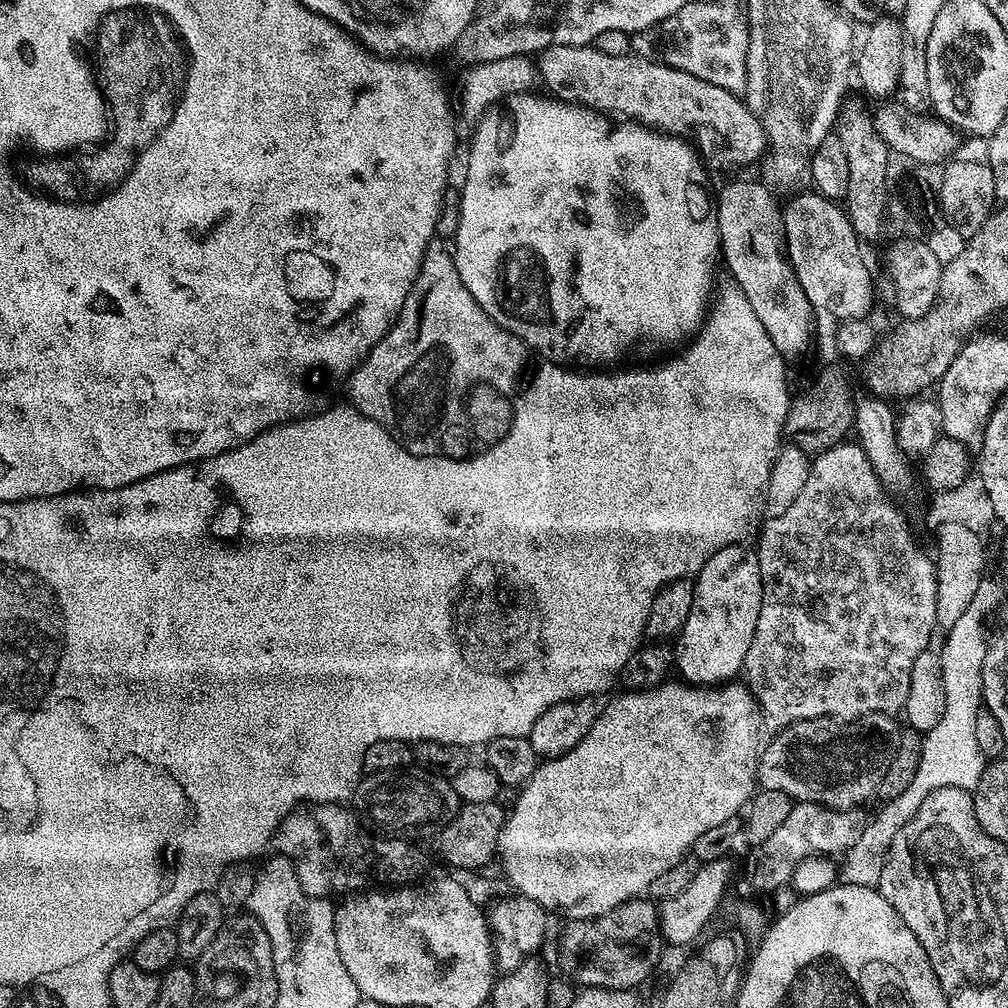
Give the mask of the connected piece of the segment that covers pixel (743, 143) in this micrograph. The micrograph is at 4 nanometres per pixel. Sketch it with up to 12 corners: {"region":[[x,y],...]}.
{"region":[[587,44],[535,57],[557,100],[687,138],[713,173],[755,165],[741,97]]}

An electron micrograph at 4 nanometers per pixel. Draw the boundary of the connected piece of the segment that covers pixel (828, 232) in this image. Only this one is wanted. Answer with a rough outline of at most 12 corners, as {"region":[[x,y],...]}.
{"region":[[806,190],[782,208],[813,309],[871,317],[872,272],[847,211]]}

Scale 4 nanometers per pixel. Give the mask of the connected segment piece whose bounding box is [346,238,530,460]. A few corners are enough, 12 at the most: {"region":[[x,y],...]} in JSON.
{"region":[[433,238],[347,399],[411,456],[462,460],[482,384],[530,352]]}

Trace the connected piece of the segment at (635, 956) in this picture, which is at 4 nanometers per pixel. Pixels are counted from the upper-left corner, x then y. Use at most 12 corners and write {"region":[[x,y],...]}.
{"region":[[627,900],[568,920],[560,968],[584,988],[639,989],[660,960],[658,908]]}

